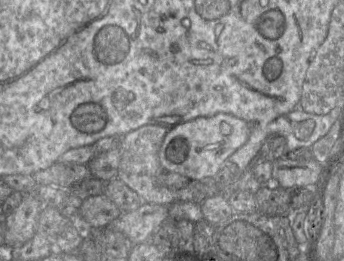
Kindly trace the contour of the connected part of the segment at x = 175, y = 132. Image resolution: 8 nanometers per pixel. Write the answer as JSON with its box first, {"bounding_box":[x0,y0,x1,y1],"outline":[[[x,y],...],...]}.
{"bounding_box":[158,113,251,181],"outline":[[[227,113],[198,117],[169,129],[162,141],[158,159],[163,170],[187,177],[190,181],[212,180],[226,160],[245,142],[251,125]]]}

